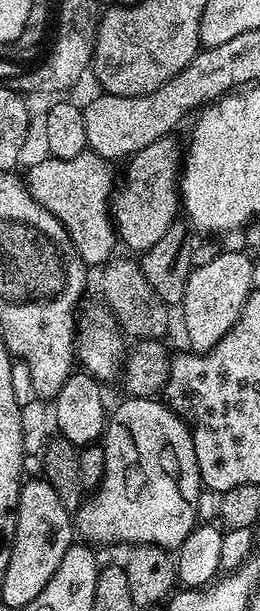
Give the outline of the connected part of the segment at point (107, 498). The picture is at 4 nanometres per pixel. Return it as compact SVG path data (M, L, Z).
M129 397L118 407L117 410L108 414L105 431L103 434L103 448L105 451L105 474L101 480L101 484L92 490L90 499L82 500L81 508L75 513L75 529L78 534L81 533L86 542L93 541L129 541L133 545L158 545L161 549L176 551L180 549L183 539L187 539L189 532L193 530L193 526L198 524L197 517L197 500L203 494L203 486L201 484L201 476L199 475L199 467L195 459L195 447L193 446L193 434L189 431L189 426L165 404L164 400L154 399L151 397Z

